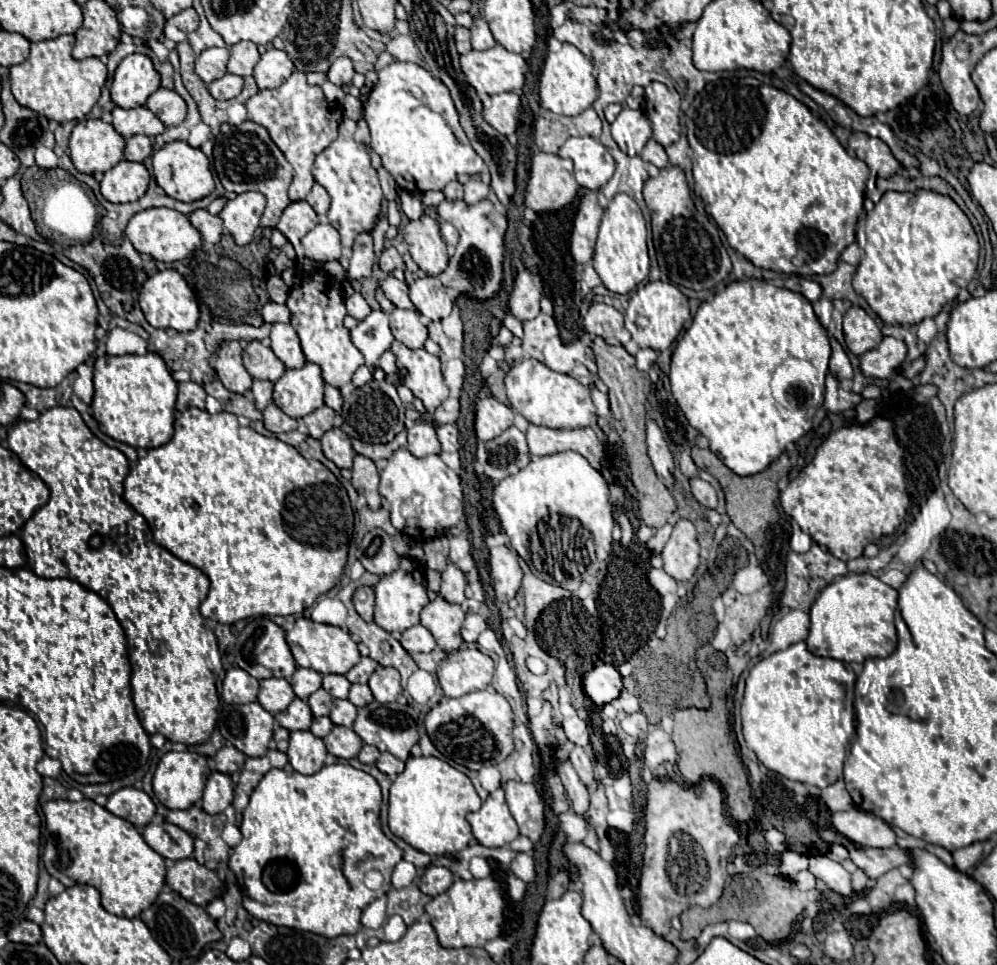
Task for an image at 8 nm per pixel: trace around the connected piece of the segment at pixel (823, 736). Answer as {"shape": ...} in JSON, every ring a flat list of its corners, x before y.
{"shape":[[798,642,788,646,786,650,778,650,774,654,770,654,768,658,762,658,748,674,745,682,744,700,742,700,742,726,744,726,744,739,748,748,756,754,756,758,772,772,778,772,790,780,798,780,804,784,814,784,818,788,826,788,830,784,834,784,836,780,842,778,842,762,846,758,846,746,854,736,854,682,856,682,856,674,852,670,852,666,848,662,842,660,834,660,834,658,822,658,822,656,814,656,808,648,806,642]]}

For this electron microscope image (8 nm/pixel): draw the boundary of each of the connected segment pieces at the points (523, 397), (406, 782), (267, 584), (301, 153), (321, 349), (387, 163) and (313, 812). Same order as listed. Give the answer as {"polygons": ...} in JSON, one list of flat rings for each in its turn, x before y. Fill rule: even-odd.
{"polygons":[[[524,360,514,364,506,374,506,392,512,408,526,420,546,428,586,428,596,424,596,406,590,398,590,388,582,386,568,374,558,374,538,360]],[[410,756,404,772,398,774,390,786,388,802,388,826,392,834,424,854,454,854,466,848,474,838,466,814,480,808,480,796,464,772,452,768,440,758]],[[190,408,190,410,182,412,174,422,172,440,166,442,164,446,148,450,148,454,144,458,140,458,136,468,132,468,130,474,126,476,124,500,130,506,134,506,134,510,138,510,146,518,152,534,156,536,156,544,170,550,180,560,200,568,210,578,210,582,212,582,210,592,204,598,204,602,200,604,200,614,204,618,210,618,210,620,216,620,222,624,234,624,236,620,250,618,250,616,302,614,306,608,310,608,316,602,316,598,320,594,326,594,328,590,332,590,340,582,340,576,342,576,346,560,348,560,348,542,352,538,354,512,350,514,350,500,348,500,346,488,340,484,340,480,324,464,320,464,320,470,316,466,312,466,290,444,286,444,274,436,272,438,262,436,256,430,252,430,250,426,240,426,238,416,230,414,230,412,208,414,206,410,200,410,200,408]],[[294,72,278,88,258,90,258,94,248,98,246,108,248,108,248,120,268,130,272,142,282,150,282,154,294,168,294,180,288,190,290,200,292,202,304,200,314,184,310,170,316,154,320,154,338,136,338,126,342,122,342,108,338,106,338,102,328,104,322,88,310,86,306,82,304,72]],[[298,258,296,262,296,284,290,288,286,306,290,308,290,324,296,328,302,350,308,362,314,362,322,368,322,378,330,386,344,386,352,380,352,374,364,364,362,352,352,344,350,330,344,326,346,306,340,288,334,284,330,276,322,270,324,262,316,262,310,258]],[[392,62,378,72,378,84,372,88,368,102,364,104,364,118,368,122,372,142,370,148,382,158,382,166,390,172,402,190,422,194,428,190,442,190,458,174,478,174,484,168,482,158,470,146,460,122,456,106,448,88,430,76,430,72,414,62]],[[338,762,324,766,312,776,294,770,270,770,250,796,250,804,246,806,240,824,242,842,230,852,230,868,238,876,246,894,244,908,258,920,322,934,326,938,356,934,362,928,362,910,372,900,386,894,390,874,404,854,382,832,378,818,381,804,382,793,376,778,350,764],[356,860,362,860,362,868,354,868],[368,870,382,872,386,886,376,892,364,888,364,874]]]}

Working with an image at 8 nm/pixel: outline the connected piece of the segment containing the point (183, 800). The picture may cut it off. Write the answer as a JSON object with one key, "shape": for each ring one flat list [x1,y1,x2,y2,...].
{"shape":[[172,750,162,756,162,760,154,772,154,780,152,780,154,794,164,806,170,806,172,810,184,810,186,806,200,802,208,776,210,776,210,768,208,768,208,760,204,756,200,756,196,752,188,752,188,750,184,750,184,752]]}

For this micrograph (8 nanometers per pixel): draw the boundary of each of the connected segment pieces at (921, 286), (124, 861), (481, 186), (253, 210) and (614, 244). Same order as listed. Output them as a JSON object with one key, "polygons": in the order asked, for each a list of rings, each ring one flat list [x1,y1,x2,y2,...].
{"polygons":[[[934,190,886,192,874,210,867,213,865,221,865,233,856,232,856,236,867,237,857,240,866,255,854,274,854,290,866,298,870,308,886,324,918,324,928,316,936,316,974,278,980,250,978,236,968,216,950,196]],[[88,798,80,802,50,800,42,806,42,810,44,810,44,816,48,816,48,826,46,826,48,842,44,844,42,860,50,876,58,878,64,886,70,886,72,882,76,882,76,884,90,884,98,888,102,894,102,906,116,916,134,918,152,906,152,902,156,900,156,896,160,894,164,886,166,864,164,864,164,858,144,842,142,834,136,830,134,824,108,812,106,808,94,804,94,800,88,800]],[[470,178,470,180,464,184,464,200,470,202,470,204,488,198,488,192,490,192,490,186,484,184,484,182,480,182,478,178]],[[244,192,238,194,228,206,220,212,226,230,234,236,236,244,250,244,254,238,254,230,260,226,260,218,266,206,266,198,260,192]],[[616,194,606,206,592,262,604,286,616,294,632,292,650,274,650,258,646,250,646,222,642,210,628,194]]]}

